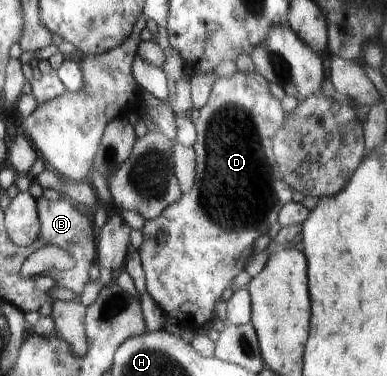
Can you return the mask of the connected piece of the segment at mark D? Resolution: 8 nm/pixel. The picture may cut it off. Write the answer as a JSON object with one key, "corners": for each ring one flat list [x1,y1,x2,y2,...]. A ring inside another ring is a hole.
{"corners":[[238,71,230,78,219,77,213,84,207,103,199,111,199,118,194,122,196,126,196,141,193,146,196,154,194,187,188,193,184,193,181,199,170,205,161,216,145,221,142,228,144,241,137,249,144,270,145,286,148,293,157,301,157,304,162,306,167,317,175,318,182,328,193,326,193,331,195,332,197,328,201,328,201,326,205,327,205,324,209,324,213,320,215,304,221,298,223,290,231,284,231,280,239,272,245,270,245,262,247,262,247,258,253,252,253,242,259,236,267,235,269,226,277,220,277,214,281,212,283,205,286,205,291,200,291,196,293,196,293,189,284,181,284,176,278,169,278,162,276,161,272,146,272,138,275,131,282,126,285,111,283,110,281,101,275,100,271,96,271,92,269,92,269,81,266,78,263,78,259,73,248,76]]}

